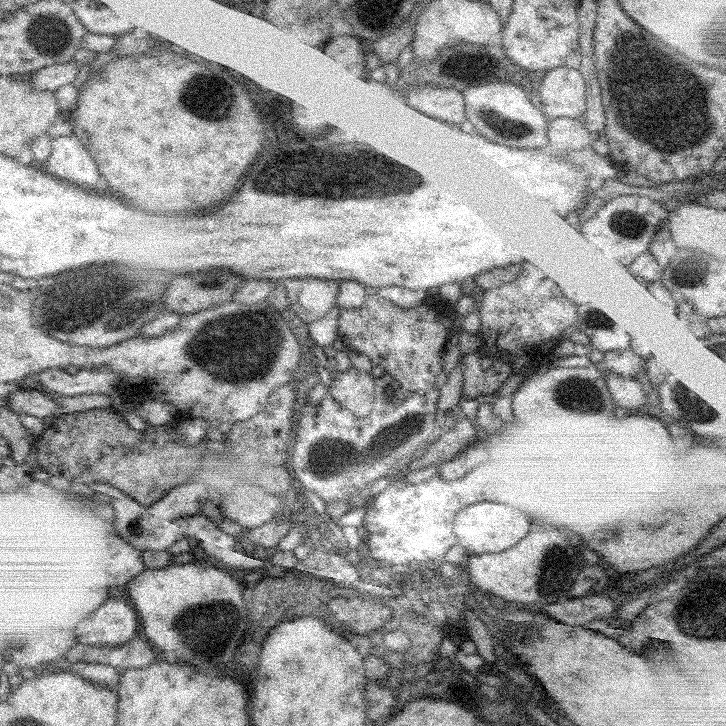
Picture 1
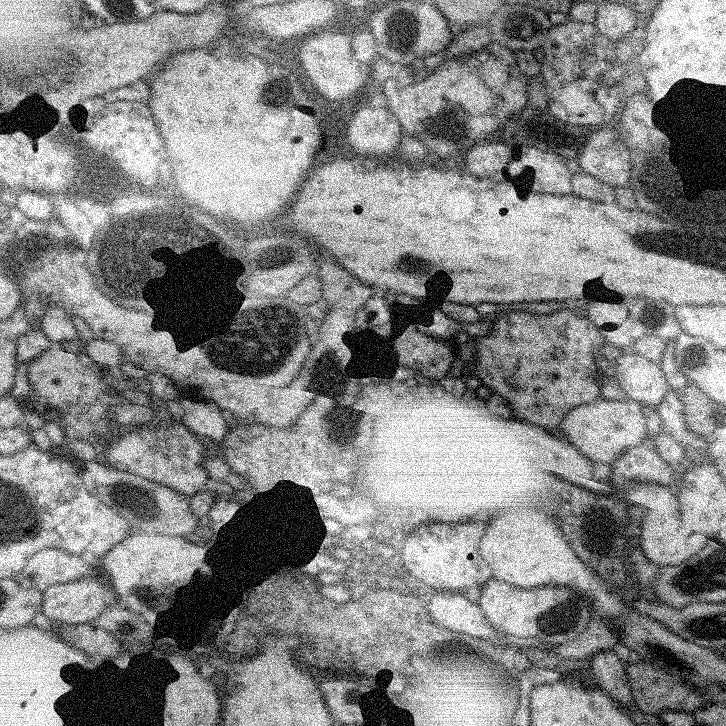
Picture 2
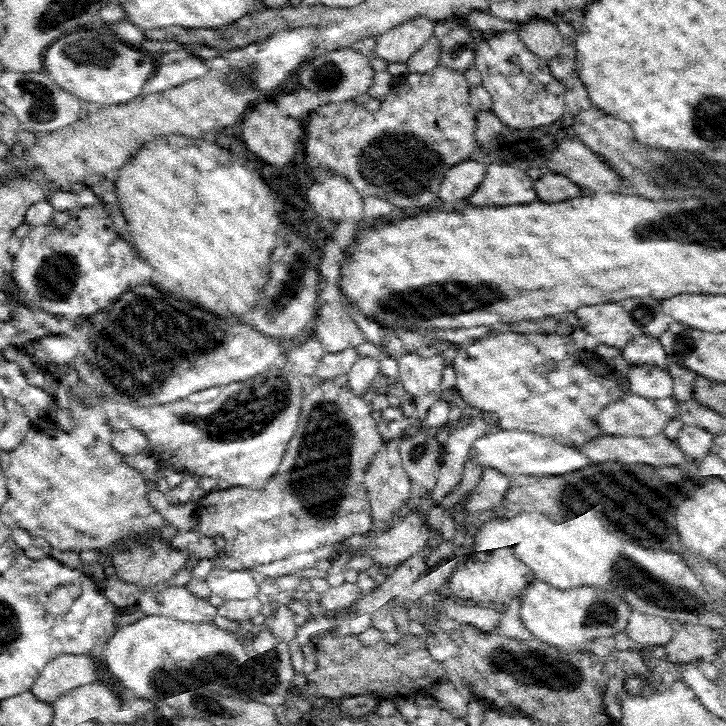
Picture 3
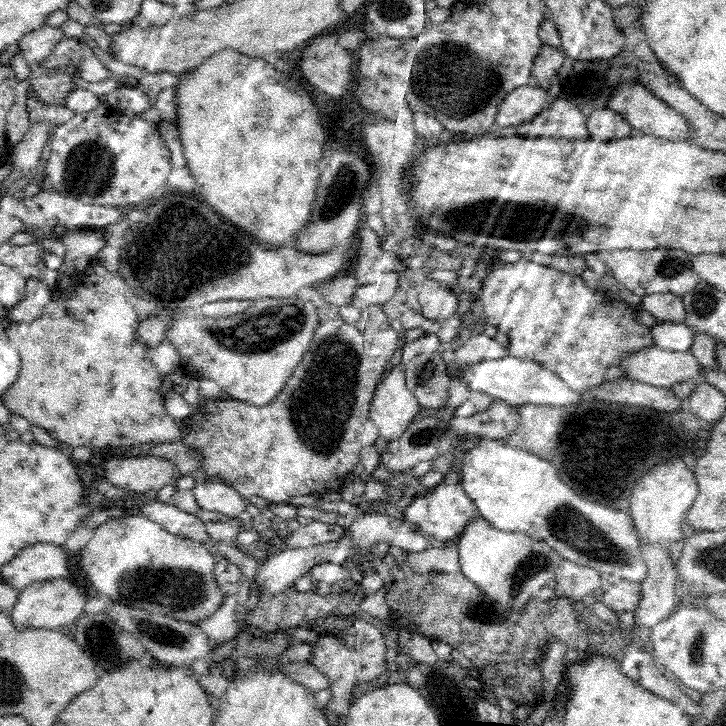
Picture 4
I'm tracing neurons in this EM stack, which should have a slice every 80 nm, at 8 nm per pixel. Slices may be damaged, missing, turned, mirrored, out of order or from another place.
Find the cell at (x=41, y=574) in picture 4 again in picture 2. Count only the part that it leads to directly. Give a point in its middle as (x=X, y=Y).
(x=48, y=568)

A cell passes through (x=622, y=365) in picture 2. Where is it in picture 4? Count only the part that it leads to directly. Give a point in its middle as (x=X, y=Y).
(x=670, y=336)

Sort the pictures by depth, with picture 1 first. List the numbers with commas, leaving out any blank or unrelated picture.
1, 2, 3, 4

